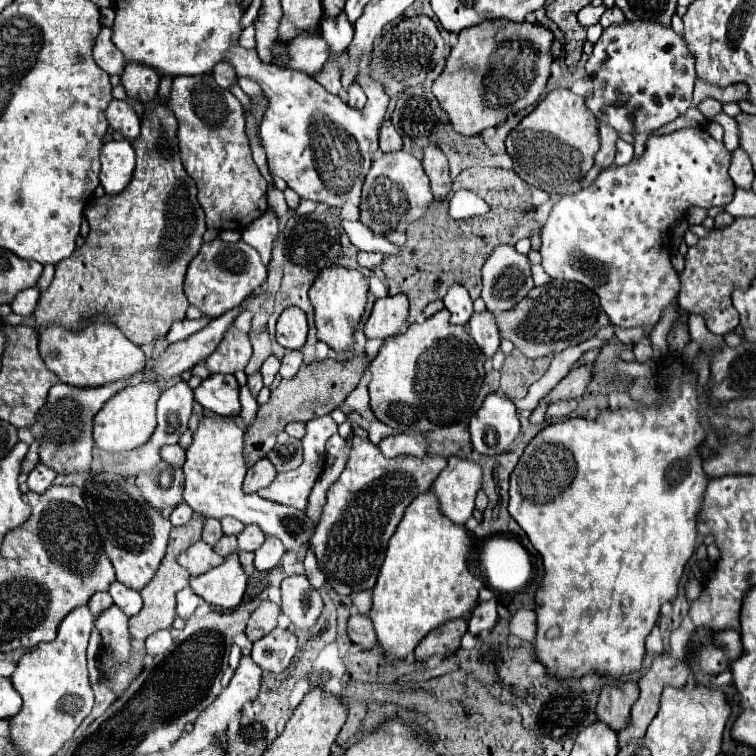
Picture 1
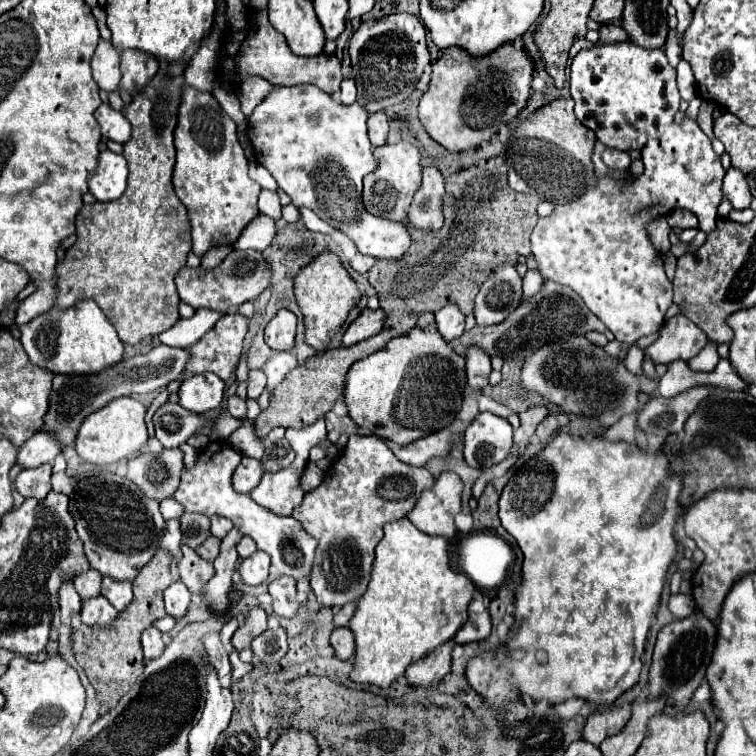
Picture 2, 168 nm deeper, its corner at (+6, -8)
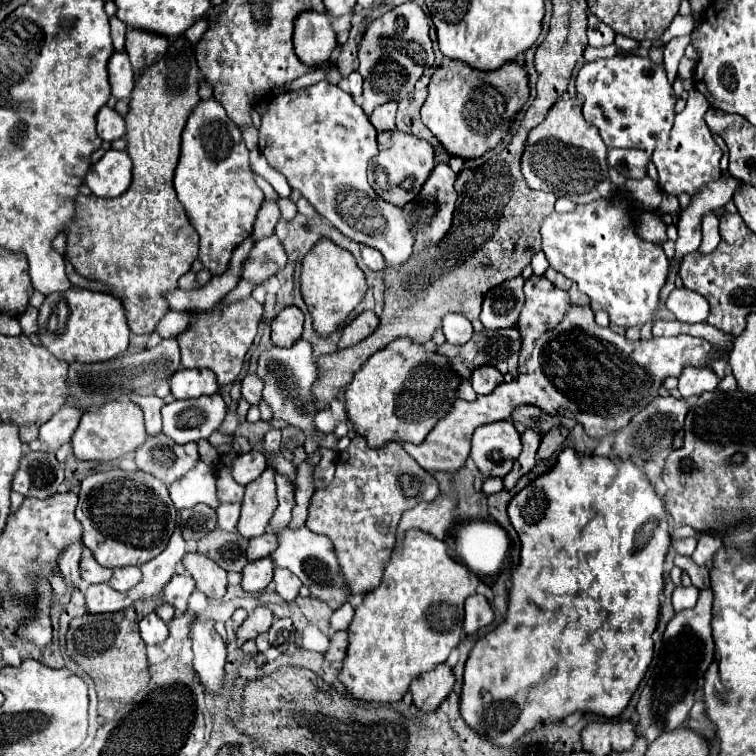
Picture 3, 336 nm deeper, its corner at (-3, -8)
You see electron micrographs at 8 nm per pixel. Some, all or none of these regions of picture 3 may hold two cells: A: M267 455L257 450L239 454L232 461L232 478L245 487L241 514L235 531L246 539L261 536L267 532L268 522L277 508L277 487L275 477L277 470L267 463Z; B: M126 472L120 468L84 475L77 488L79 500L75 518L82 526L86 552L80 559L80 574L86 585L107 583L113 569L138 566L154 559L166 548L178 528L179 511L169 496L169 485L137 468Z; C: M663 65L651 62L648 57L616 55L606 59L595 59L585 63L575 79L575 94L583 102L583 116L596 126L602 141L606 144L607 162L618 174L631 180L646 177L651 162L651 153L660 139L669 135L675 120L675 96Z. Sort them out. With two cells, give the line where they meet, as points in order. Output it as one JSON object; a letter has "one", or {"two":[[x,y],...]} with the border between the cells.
{"A":{"two":[[268,464],[257,477],[245,487]]},"B":{"two":[[86,551],[102,565],[112,569]]},"C":{"two":[[608,150],[616,147],[638,148],[650,153]]}}

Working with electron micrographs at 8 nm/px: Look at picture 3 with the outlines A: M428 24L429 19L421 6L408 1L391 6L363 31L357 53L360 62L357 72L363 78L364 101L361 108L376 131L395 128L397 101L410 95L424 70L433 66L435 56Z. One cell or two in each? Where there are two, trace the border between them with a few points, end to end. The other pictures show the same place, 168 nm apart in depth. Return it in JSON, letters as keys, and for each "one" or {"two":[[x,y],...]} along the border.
{"A":{"two":[[396,101],[392,99],[378,105],[369,116]]}}

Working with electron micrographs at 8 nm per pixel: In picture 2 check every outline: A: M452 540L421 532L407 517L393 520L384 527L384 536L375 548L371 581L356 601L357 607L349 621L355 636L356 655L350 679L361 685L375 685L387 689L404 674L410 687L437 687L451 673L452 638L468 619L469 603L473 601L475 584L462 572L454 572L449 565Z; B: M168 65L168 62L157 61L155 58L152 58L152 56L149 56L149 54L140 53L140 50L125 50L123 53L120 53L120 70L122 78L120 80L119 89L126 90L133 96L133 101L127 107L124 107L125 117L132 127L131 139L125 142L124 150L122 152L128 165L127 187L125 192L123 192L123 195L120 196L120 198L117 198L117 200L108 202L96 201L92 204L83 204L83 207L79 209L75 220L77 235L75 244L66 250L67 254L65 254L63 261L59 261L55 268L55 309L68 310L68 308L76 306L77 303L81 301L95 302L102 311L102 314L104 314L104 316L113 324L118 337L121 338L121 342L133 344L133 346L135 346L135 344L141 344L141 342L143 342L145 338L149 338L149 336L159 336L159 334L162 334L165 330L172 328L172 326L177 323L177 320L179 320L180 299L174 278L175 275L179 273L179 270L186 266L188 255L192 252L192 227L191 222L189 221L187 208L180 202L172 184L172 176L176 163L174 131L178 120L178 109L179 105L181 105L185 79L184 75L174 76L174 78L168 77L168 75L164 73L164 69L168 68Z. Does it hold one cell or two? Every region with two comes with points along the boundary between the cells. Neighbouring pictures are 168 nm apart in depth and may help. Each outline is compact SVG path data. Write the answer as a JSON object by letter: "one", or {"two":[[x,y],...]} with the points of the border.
{"A":{"two":[[451,641],[448,640],[440,644],[433,651],[415,660],[405,670],[405,673]]},"B":{"two":[[160,61],[156,73],[142,90],[133,97]]}}

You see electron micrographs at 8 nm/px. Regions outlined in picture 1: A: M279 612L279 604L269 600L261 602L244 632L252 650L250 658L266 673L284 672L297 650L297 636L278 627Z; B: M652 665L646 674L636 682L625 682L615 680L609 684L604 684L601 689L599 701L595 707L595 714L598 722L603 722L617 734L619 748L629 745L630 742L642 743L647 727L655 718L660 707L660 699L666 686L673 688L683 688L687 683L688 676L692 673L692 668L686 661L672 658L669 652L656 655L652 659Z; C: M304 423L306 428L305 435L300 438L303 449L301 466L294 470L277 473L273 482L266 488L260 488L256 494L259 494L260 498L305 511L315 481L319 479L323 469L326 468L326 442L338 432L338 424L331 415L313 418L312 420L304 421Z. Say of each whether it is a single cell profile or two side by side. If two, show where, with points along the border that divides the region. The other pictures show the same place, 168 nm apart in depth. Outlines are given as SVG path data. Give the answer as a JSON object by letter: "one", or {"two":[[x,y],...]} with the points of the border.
{"A":{"two":[[277,627],[275,626],[250,644]]},"B":{"two":[[638,683],[639,694],[630,708],[629,723],[616,733]]},"C":"one"}

